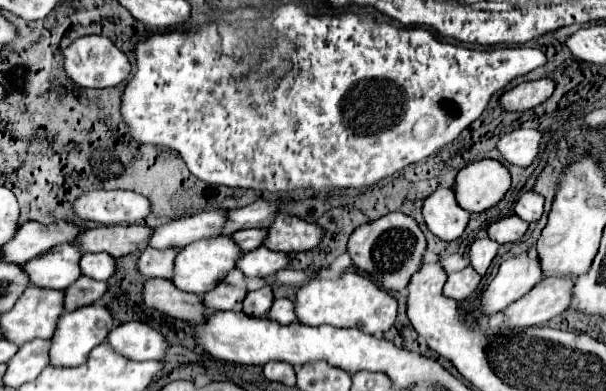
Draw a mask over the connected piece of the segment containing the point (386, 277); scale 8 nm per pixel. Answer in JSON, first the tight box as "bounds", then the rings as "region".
{"bounds":[347,212,427,292],"region":[[[391,212],[391,214],[381,216],[379,220],[359,226],[351,234],[347,250],[349,250],[349,256],[353,258],[353,264],[359,270],[371,274],[371,278],[377,280],[385,290],[397,292],[397,290],[407,288],[411,276],[419,272],[423,264],[421,258],[427,250],[427,240],[419,224],[415,222],[415,218],[403,212]]]}

